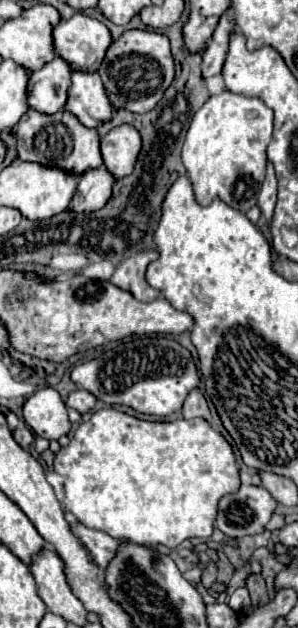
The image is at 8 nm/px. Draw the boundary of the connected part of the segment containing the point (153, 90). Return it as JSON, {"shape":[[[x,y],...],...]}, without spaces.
{"shape":[[[128,30],[120,36],[120,40],[112,42],[98,72],[106,86],[108,98],[116,108],[138,114],[150,112],[174,80],[174,58],[170,52],[170,42],[164,34],[158,32]]]}

